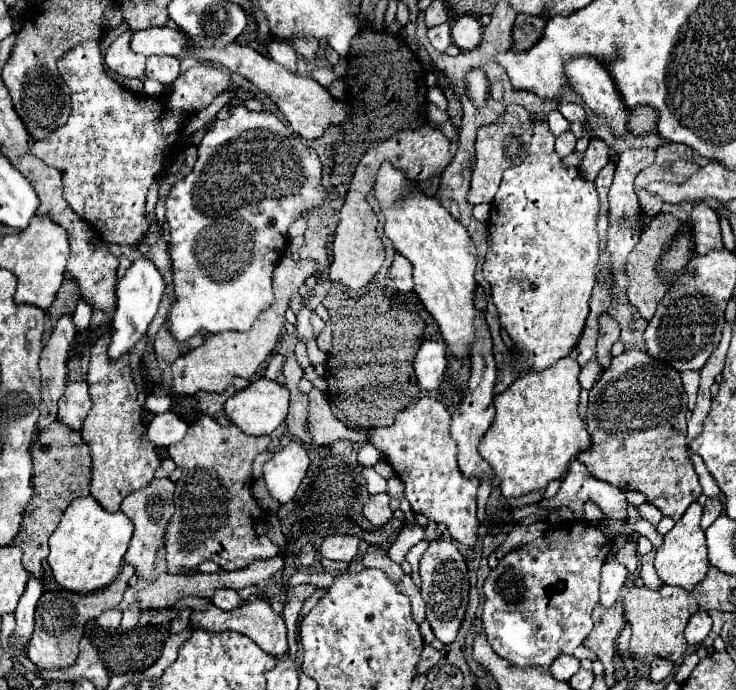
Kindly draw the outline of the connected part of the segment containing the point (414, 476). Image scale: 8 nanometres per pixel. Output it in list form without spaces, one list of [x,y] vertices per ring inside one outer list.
[[[419,398],[413,406],[401,410],[395,422],[385,428],[369,430],[367,442],[373,444],[383,458],[393,466],[395,476],[405,486],[405,498],[413,506],[415,514],[423,514],[433,522],[441,522],[449,528],[451,536],[473,546],[477,540],[477,478],[467,478],[457,466],[457,444],[449,436],[451,414],[433,398]]]

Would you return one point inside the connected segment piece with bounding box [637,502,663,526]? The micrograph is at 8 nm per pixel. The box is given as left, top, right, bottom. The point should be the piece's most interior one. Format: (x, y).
(650, 513)

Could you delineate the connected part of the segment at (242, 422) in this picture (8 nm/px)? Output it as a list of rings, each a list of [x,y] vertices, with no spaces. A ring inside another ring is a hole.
[[[257,378],[255,382],[251,382],[245,390],[235,392],[223,406],[225,416],[245,434],[251,436],[263,436],[263,434],[271,434],[287,416],[287,406],[289,406],[289,390],[285,386],[279,386],[273,380],[265,380],[265,378]]]

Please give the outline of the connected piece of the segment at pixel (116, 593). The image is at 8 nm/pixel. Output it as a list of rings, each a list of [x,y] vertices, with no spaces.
[[[123,564],[121,574],[103,590],[93,592],[93,594],[77,594],[77,592],[69,592],[69,590],[49,590],[43,592],[43,596],[39,598],[37,604],[37,612],[35,612],[35,632],[33,638],[27,646],[27,656],[29,660],[39,668],[39,670],[61,670],[71,666],[77,660],[79,654],[79,640],[83,636],[83,626],[87,624],[87,620],[95,620],[99,618],[105,610],[115,608],[125,590],[127,590],[127,582],[129,578],[135,574],[135,566],[131,564]]]

